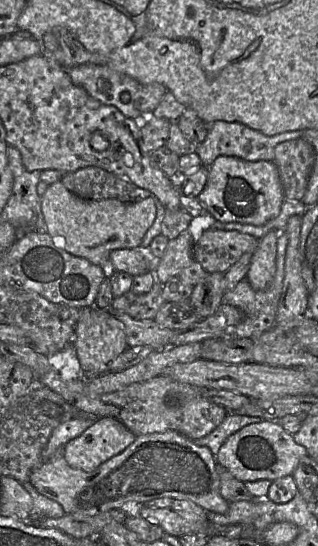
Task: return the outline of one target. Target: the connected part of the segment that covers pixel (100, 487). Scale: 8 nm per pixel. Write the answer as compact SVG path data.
M165 431L138 436L122 453L102 463L92 472L72 468L60 455L43 462L30 476L30 484L37 492L59 503L65 514L95 516L113 509L128 511L158 498L189 500L206 511L224 514L229 502L220 494L220 477L216 457L206 446L199 446L177 431Z

